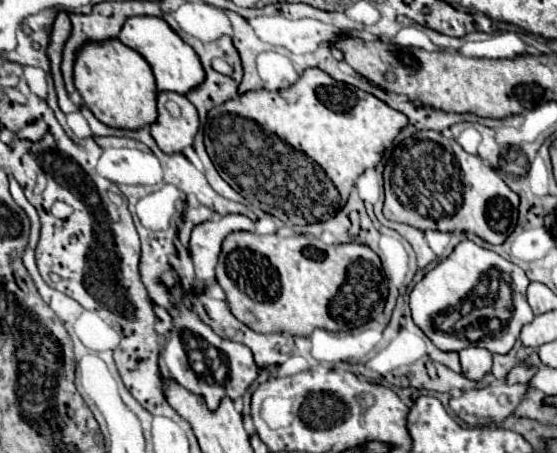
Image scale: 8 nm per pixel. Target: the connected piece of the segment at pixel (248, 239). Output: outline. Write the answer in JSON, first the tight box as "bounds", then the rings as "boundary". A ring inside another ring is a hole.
{"bounds":[216,232,388,336],"boundary":[[[234,232],[230,234],[224,244],[222,244],[222,252],[220,252],[220,260],[216,266],[216,280],[222,286],[222,290],[226,292],[226,302],[230,306],[230,312],[242,322],[246,324],[250,330],[260,332],[260,334],[268,334],[268,332],[286,332],[286,334],[294,334],[294,336],[308,336],[312,334],[314,328],[324,328],[324,330],[350,330],[350,328],[358,328],[368,324],[370,320],[374,320],[378,314],[382,314],[384,304],[386,304],[386,296],[388,296],[388,280],[382,272],[382,264],[376,252],[372,252],[368,246],[364,244],[340,244],[340,246],[328,246],[318,238],[300,238],[302,234],[298,234],[296,238],[280,238],[280,236],[260,236],[254,232]]]}

